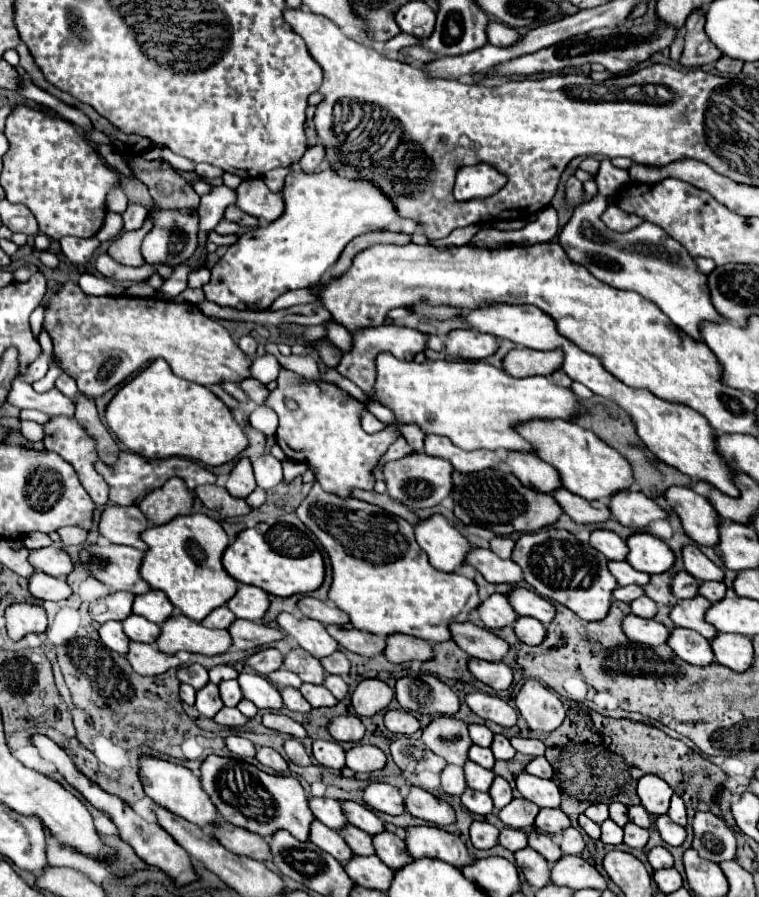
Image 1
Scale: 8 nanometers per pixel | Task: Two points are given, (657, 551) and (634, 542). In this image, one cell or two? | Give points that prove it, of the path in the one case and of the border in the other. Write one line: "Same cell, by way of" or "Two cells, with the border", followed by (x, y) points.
Same cell, by way of (646, 542)

